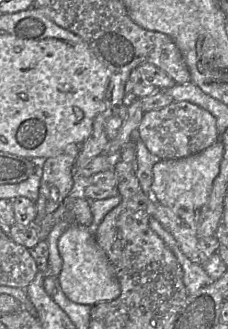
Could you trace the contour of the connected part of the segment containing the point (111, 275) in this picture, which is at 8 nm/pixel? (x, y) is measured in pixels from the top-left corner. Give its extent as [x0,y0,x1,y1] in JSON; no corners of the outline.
[58,224,120,306]

